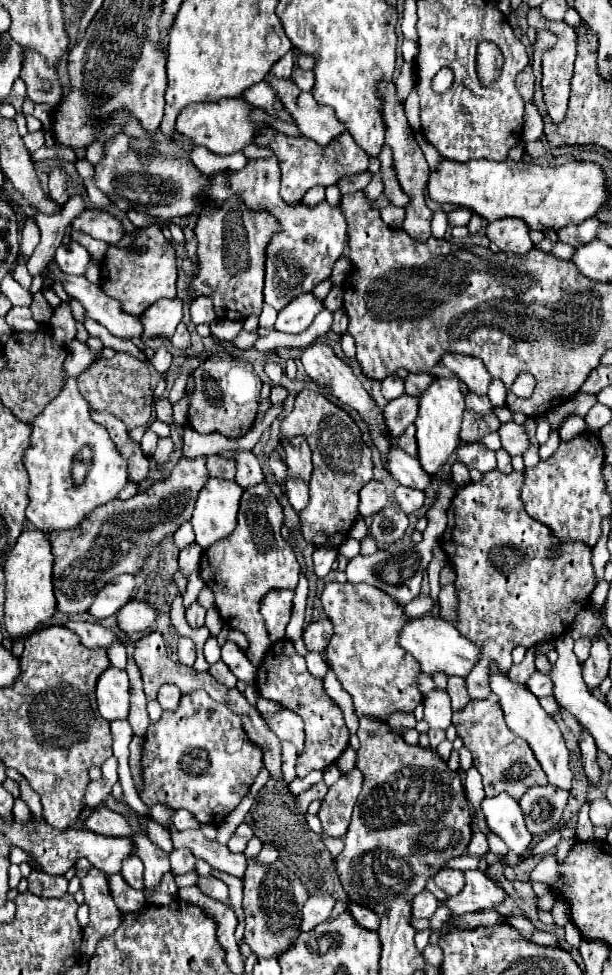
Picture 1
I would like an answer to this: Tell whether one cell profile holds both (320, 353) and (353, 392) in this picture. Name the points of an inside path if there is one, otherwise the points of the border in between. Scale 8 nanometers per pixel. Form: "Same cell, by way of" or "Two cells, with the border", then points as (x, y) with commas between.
Same cell, by way of (325, 361)

